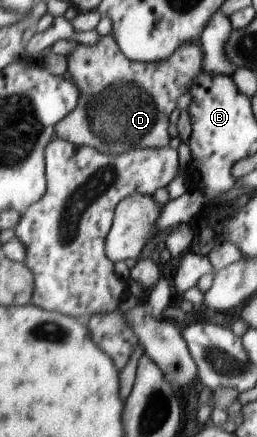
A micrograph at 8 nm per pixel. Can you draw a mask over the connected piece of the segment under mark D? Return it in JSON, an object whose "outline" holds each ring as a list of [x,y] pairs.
{"outline":[[[111,32],[106,35],[97,36],[97,42],[95,44],[83,44],[77,43],[74,50],[66,56],[67,58],[67,70],[71,74],[73,84],[76,84],[77,88],[81,88],[81,104],[76,104],[75,110],[66,116],[56,126],[56,137],[63,138],[63,140],[69,140],[75,145],[91,146],[91,148],[99,149],[100,152],[107,152],[108,154],[121,154],[121,152],[127,152],[128,150],[137,150],[137,148],[159,148],[159,146],[168,146],[169,136],[167,136],[167,116],[169,112],[175,108],[177,104],[177,98],[191,86],[193,80],[199,74],[199,68],[203,67],[204,62],[204,50],[197,42],[189,42],[180,46],[179,50],[175,54],[169,56],[168,59],[161,60],[161,62],[149,62],[140,63],[137,61],[131,61],[124,53],[120,51],[120,47],[116,44],[116,40],[111,36]]]}

